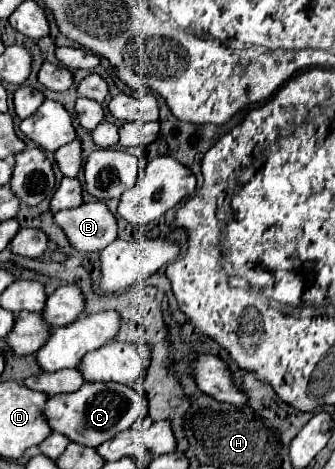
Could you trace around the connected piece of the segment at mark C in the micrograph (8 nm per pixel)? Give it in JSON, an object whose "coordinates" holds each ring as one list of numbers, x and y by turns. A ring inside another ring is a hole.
{"coordinates":[[86,382,80,390,70,394,52,396,46,402,46,418,56,432,66,434,72,442,86,446,100,446,102,442,114,438,118,432,130,428,138,418,148,414,148,398,144,392,130,388,120,382]]}

